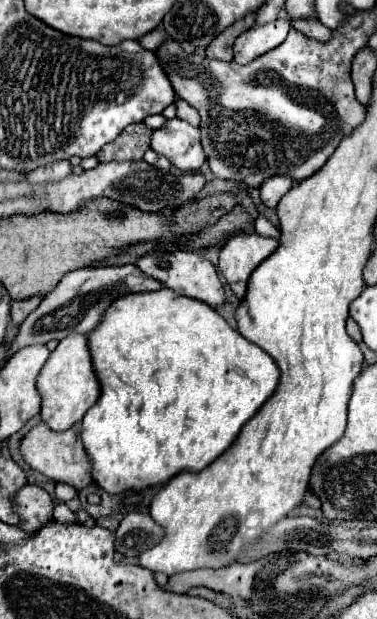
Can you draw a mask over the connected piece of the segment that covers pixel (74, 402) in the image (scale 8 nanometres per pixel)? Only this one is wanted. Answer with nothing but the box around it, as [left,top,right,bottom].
[36,334,100,432]

